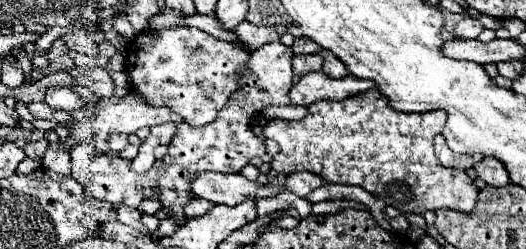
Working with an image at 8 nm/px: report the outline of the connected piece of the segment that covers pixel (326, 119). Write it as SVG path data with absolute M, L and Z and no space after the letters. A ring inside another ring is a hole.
M376 90L360 92L358 96L350 96L342 102L330 102L330 100L314 102L308 106L308 114L302 120L298 122L270 120L268 126L264 128L264 136L280 144L280 154L274 156L268 176L276 178L278 174L310 170L328 180L330 184L354 184L368 192L374 192L388 206L398 208L402 214L406 212L422 214L424 210L438 210L438 208L472 212L478 200L478 188L474 186L474 180L464 170L450 170L442 166L432 148L434 136L442 132L446 121L447 114L444 114L443 110L424 112L424 114L396 112L388 106L386 98L380 96Z

